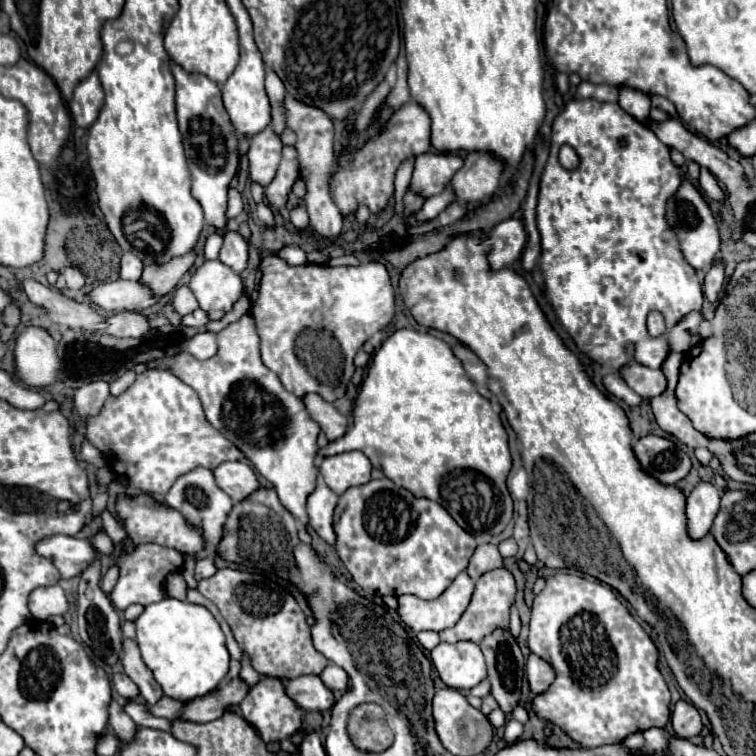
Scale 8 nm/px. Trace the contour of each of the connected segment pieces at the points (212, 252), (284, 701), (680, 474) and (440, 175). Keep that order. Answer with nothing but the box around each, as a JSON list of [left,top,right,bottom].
[[205,232,223,260],[239,678,303,752],[631,436,691,486],[409,154,463,198]]

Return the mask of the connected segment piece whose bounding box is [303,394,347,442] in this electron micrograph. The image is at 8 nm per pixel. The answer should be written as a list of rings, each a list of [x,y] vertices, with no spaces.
[[[307,394],[307,398],[303,398],[303,404],[307,406],[307,412],[311,414],[311,418],[321,426],[329,442],[345,434],[347,418],[331,402],[323,402],[319,394]]]

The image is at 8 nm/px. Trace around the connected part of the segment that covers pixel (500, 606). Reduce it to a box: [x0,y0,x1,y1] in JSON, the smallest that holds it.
[439,568,517,642]

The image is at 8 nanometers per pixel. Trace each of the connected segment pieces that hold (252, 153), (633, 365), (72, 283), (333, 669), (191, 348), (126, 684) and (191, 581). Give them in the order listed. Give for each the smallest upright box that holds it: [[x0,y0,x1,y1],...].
[[247,126,283,186],[617,360,667,400],[61,266,85,290],[321,664,349,692],[187,332,217,360],[113,674,139,700],[182,557,198,588]]

